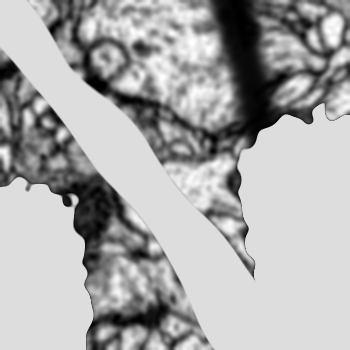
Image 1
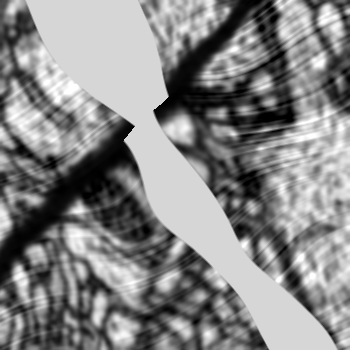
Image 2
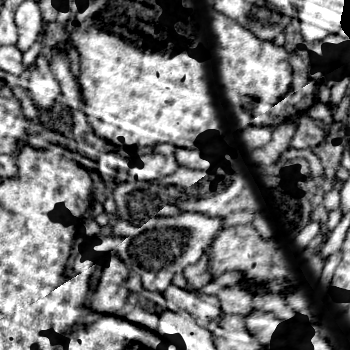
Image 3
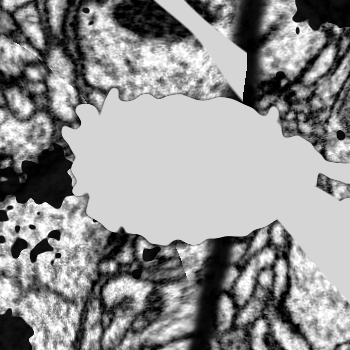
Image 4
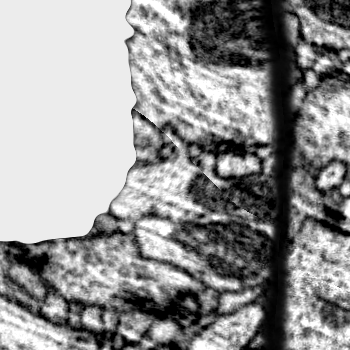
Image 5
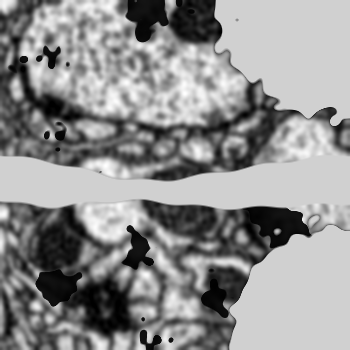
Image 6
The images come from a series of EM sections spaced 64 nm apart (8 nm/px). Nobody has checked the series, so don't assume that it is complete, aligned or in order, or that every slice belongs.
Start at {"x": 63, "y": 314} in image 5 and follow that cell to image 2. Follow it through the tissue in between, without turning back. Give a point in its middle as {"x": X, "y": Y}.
{"x": 40, "y": 299}

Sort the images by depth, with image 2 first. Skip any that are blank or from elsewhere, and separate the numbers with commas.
2, 4, 6, 3, 1, 5

